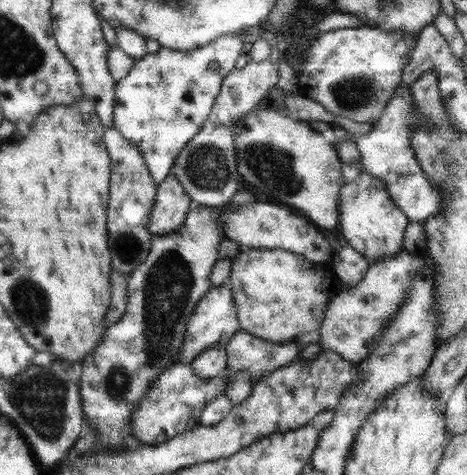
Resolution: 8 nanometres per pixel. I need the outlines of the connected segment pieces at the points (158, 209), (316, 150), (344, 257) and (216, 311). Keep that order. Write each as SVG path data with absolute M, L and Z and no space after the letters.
M172 172L157 185L154 206L150 213L148 230L153 236L176 232L184 226L184 220L193 201L182 188L182 184Z
M267 102L242 115L232 132L236 136L236 166L242 180L258 192L298 208L322 230L332 230L338 224L340 189L345 178L331 139L321 135L310 124L273 109Z
M350 245L343 247L338 252L334 252L331 264L331 275L334 279L344 281L351 289L362 280L365 271L371 265L370 261L362 253L358 253Z
M228 287L211 288L198 302L196 309L188 318L184 341L177 355L177 363L190 365L204 350L212 348L227 349L228 341L239 332L240 326L234 307L234 298Z

